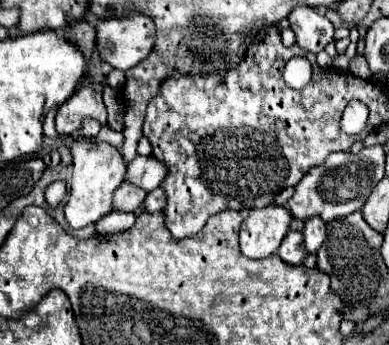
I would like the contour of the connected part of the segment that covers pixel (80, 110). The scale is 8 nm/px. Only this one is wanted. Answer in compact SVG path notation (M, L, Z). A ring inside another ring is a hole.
M98 82L82 86L68 102L60 106L60 110L56 112L56 130L60 136L68 136L80 130L86 118L106 124L106 106L102 102L102 88L104 86Z

